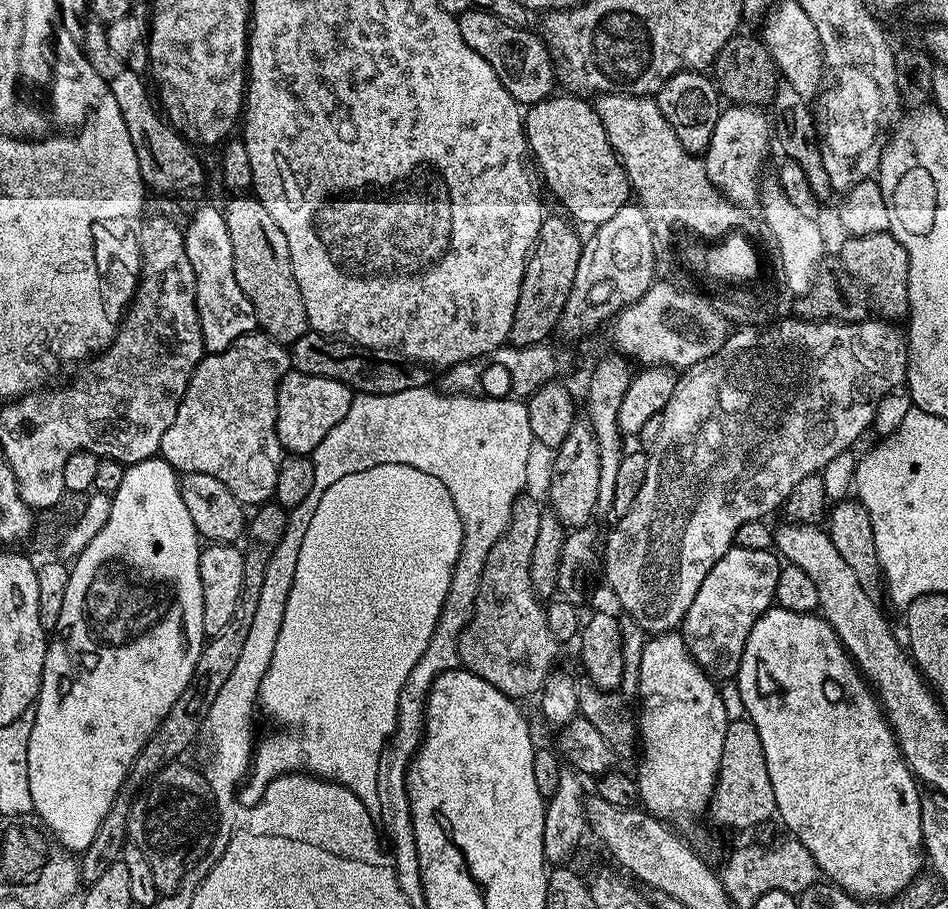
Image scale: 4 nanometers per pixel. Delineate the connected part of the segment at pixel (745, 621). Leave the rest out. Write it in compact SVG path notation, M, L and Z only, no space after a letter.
M733 546L725 556L718 558L718 562L714 562L710 574L702 578L702 586L698 586L698 594L694 594L694 602L690 602L690 610L686 610L684 615L682 635L688 652L696 659L696 665L713 681L728 682L738 674L742 650L752 624L763 612L773 607L781 567L781 561L769 550L746 550Z

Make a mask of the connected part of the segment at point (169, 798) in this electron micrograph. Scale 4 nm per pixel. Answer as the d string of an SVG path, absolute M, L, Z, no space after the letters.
M185 762L165 764L163 770L152 777L143 789L136 793L128 809L128 840L146 854L146 862L154 877L157 893L175 892L188 872L200 859L209 855L211 842L217 828L217 812L213 804L211 788L200 768L191 768Z

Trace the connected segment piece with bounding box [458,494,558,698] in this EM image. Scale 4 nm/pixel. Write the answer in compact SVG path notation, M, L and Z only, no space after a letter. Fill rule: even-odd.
M521 494L514 502L508 529L500 535L498 542L494 542L486 558L480 575L476 605L472 608L472 619L461 632L458 642L461 665L478 678L490 682L490 686L502 690L502 694L513 698L535 697L539 693L544 681L553 671L552 663L556 660L556 648L558 648L554 634L550 634L550 626L546 626L545 605L534 594L530 582L530 554L534 554L541 511L542 505L536 500L531 500L528 494Z

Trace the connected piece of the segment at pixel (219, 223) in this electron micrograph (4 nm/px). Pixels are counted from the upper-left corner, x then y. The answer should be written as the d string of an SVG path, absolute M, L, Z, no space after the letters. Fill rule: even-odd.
M219 207L200 208L193 214L188 228L186 224L183 233L186 255L190 257L190 266L194 266L196 309L200 319L200 329L204 335L204 346L208 352L221 352L229 348L238 338L257 331L258 328L252 303L246 298L242 286L238 286L238 278L234 278L234 246L230 246L230 230L226 230L226 218Z

